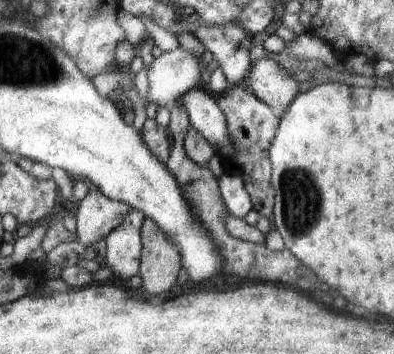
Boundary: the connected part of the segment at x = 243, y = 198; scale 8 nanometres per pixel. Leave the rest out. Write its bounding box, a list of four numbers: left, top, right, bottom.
[218,171,253,219]

